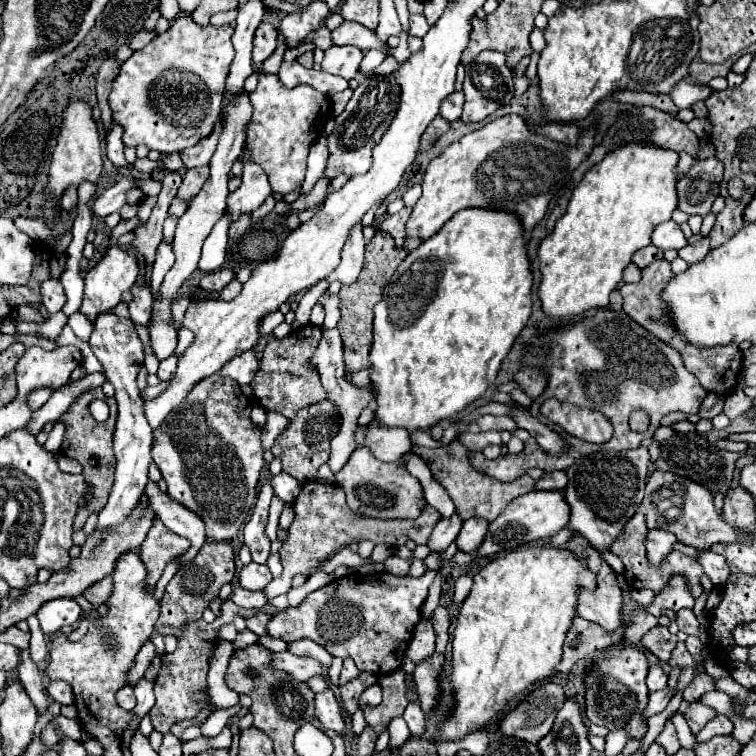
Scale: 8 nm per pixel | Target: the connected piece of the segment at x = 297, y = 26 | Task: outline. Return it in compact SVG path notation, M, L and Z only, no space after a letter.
M311 1L307 7L301 7L289 15L285 15L279 23L279 31L285 37L289 47L295 47L305 41L305 37L321 27L321 21L329 15L329 7L325 1Z

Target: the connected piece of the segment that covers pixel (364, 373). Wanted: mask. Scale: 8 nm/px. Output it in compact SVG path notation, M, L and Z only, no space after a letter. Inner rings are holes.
M364 369L351 375L345 375L345 380L357 387L367 389L371 386L370 373L370 369Z

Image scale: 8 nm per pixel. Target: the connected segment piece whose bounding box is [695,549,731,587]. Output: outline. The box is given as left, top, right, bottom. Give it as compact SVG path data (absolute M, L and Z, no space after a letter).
M701 549L695 557L695 561L703 567L703 573L711 579L711 583L715 587L723 587L723 583L729 579L731 571L727 569L727 563L723 563L723 559L719 559L719 555L715 555L709 549Z

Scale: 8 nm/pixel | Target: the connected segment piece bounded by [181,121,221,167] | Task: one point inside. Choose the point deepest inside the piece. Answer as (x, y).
(199, 155)

